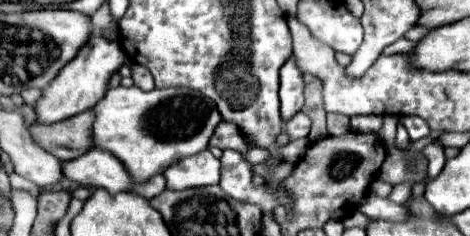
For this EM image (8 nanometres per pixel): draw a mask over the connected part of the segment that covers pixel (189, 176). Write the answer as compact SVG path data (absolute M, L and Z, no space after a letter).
M209 150L199 152L195 156L179 160L177 164L165 170L167 188L185 190L185 188L219 184L219 178L221 178L219 170L221 170L221 164Z

